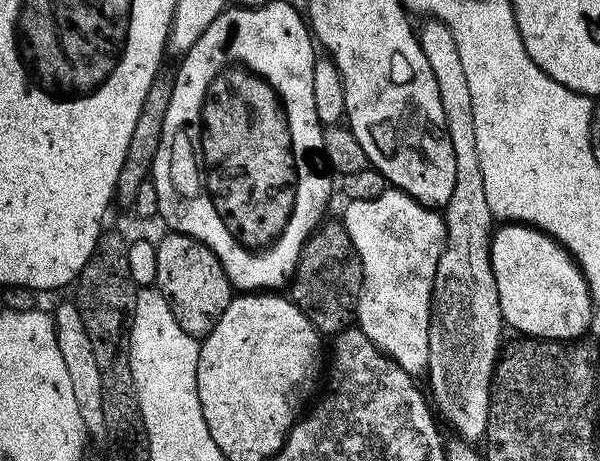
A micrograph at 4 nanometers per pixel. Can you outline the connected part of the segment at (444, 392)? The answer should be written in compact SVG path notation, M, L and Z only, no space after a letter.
M428 18L423 21L425 24L418 28L422 54L426 54L426 62L430 62L430 70L434 74L434 82L438 82L438 98L442 98L442 114L446 114L446 130L450 134L450 146L454 146L454 194L450 194L450 202L442 209L444 217L444 249L438 260L438 270L434 274L434 286L432 287L432 305L430 306L430 330L428 331L428 366L426 377L428 384L432 387L430 400L438 413L439 419L444 420L457 432L459 439L464 442L478 442L484 440L484 431L488 429L488 407L492 401L492 373L496 370L496 362L502 347L500 331L505 331L506 325L502 318L502 310L498 306L498 286L494 286L494 272L490 266L490 246L492 245L492 233L494 231L494 217L490 206L486 203L486 186L482 186L482 166L478 163L478 142L474 142L474 105L470 103L470 85L466 83L466 73L462 66L462 57L458 55L458 42L454 42L454 34L435 18Z

